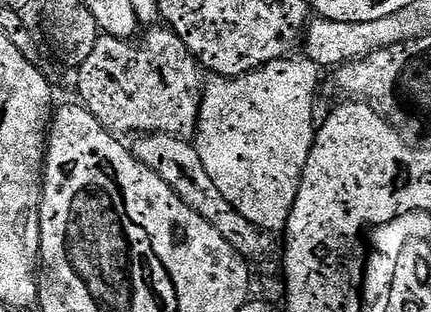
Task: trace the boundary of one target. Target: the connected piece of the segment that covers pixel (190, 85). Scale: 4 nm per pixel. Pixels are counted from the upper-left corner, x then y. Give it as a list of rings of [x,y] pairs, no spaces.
[[[169,27],[161,28],[148,34],[142,45],[133,45],[135,42],[130,39],[102,35],[92,55],[76,69],[81,104],[115,135],[190,135],[198,128],[203,70],[182,38]]]

